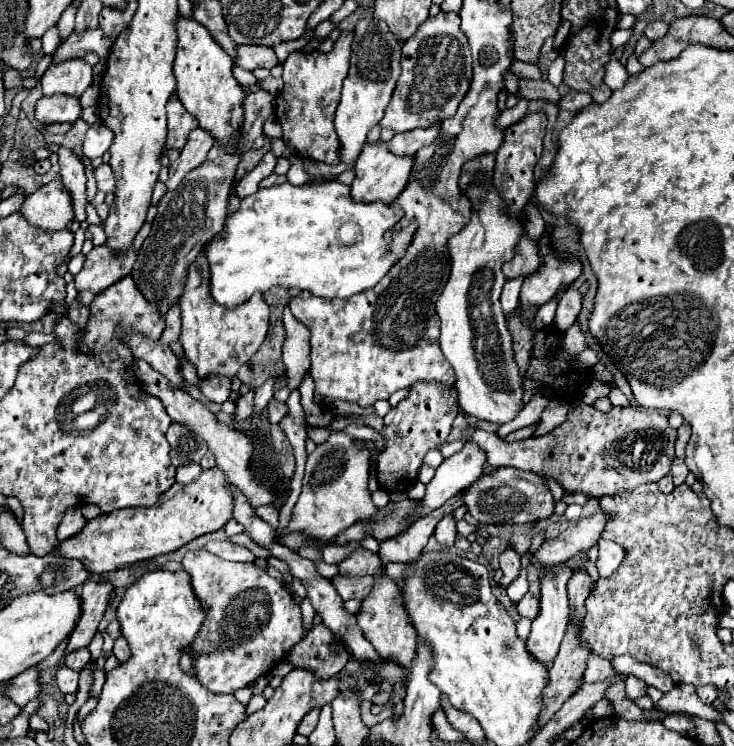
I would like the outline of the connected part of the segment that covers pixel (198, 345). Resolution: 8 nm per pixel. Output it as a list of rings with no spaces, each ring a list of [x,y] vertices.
[[[203,254],[189,266],[189,276],[185,282],[185,292],[179,300],[183,330],[179,342],[185,350],[185,356],[195,366],[199,378],[207,376],[225,376],[233,378],[237,370],[249,362],[249,358],[259,350],[269,328],[269,308],[263,302],[261,294],[255,294],[249,302],[229,310],[213,302],[209,294],[209,266]]]

